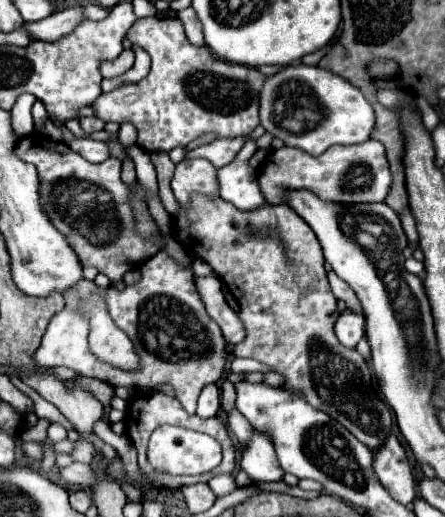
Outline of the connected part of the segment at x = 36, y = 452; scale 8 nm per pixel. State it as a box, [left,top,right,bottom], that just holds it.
[22,440,42,460]

